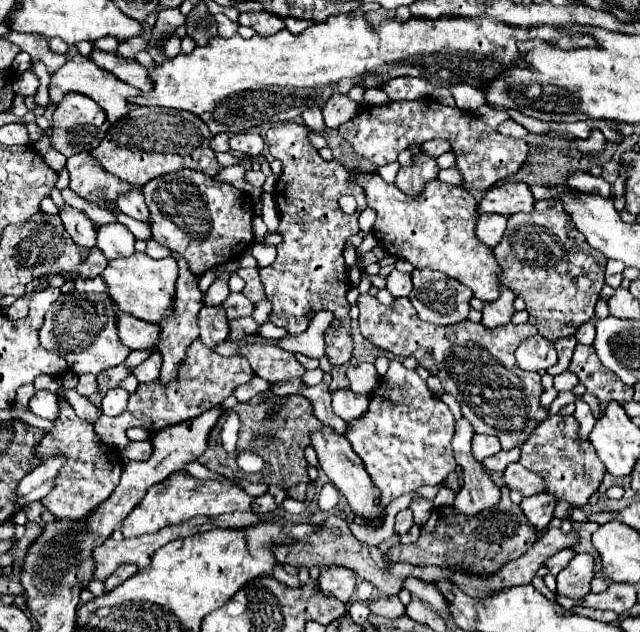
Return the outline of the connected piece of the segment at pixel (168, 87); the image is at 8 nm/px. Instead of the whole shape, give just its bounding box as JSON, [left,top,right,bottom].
[130,16,594,134]

